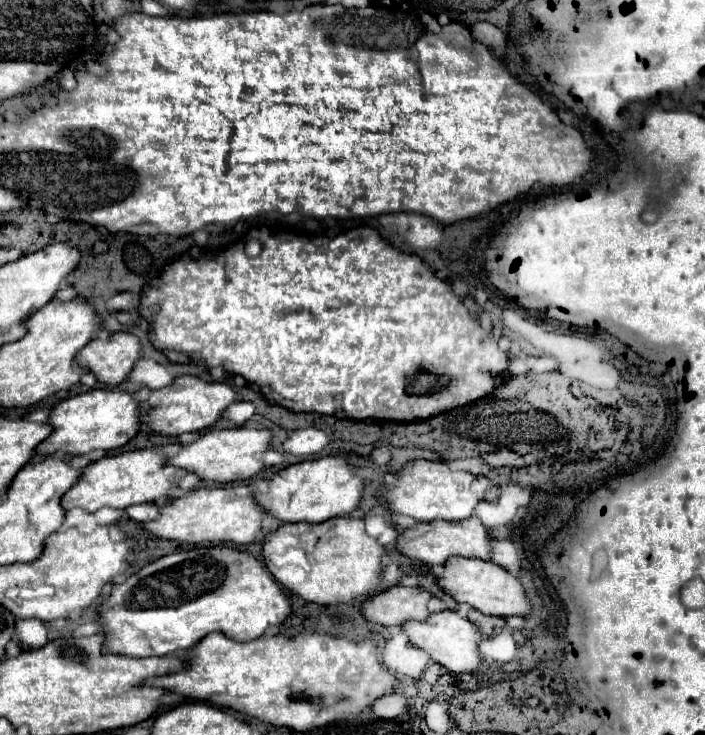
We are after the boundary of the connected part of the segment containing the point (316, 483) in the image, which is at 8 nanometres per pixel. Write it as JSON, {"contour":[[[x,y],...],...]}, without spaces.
{"contour":[[[341,456],[317,458],[299,462],[279,470],[271,480],[267,492],[253,492],[253,498],[269,516],[281,522],[325,522],[329,518],[355,512],[363,492],[363,478],[353,474],[353,466]]]}

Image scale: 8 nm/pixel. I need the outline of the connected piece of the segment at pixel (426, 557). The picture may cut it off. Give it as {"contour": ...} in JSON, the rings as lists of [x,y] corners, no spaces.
{"contour":[[[477,518],[459,520],[457,524],[449,524],[447,520],[433,520],[433,522],[421,522],[401,530],[401,536],[395,548],[403,556],[421,560],[425,564],[445,564],[449,556],[489,560],[489,534],[487,534],[487,528]]]}

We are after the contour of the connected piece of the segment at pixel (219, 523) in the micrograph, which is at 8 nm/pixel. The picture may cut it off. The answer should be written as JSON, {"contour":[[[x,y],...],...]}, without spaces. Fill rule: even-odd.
{"contour":[[[197,488],[187,496],[175,498],[159,506],[159,516],[143,522],[141,528],[163,540],[177,542],[235,542],[251,544],[261,532],[261,522],[267,514],[255,504],[251,496],[235,496],[231,488]]]}

